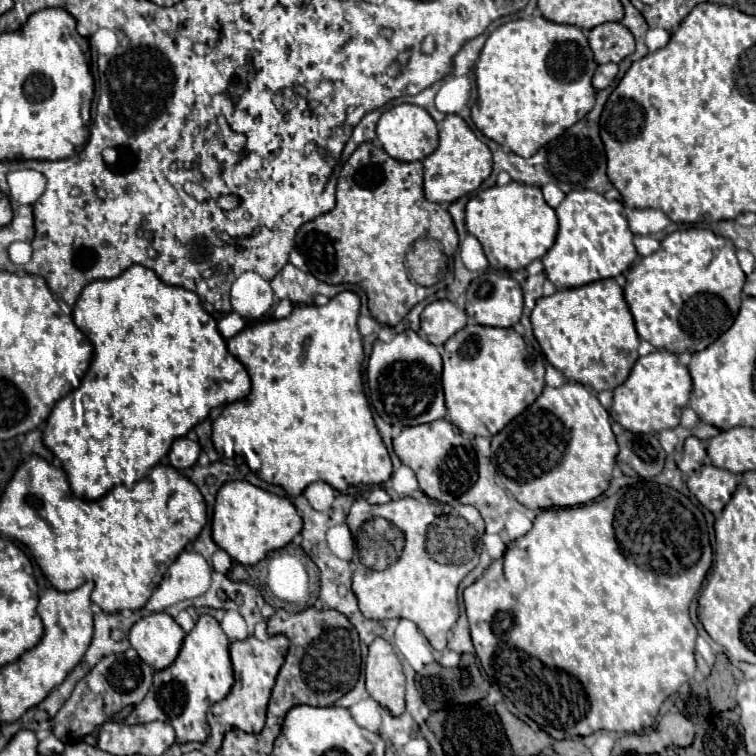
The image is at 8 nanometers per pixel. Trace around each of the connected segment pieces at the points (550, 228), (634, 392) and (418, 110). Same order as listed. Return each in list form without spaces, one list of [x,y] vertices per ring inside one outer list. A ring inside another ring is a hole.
[[[521,182],[491,186],[473,196],[467,202],[465,212],[467,230],[481,242],[493,270],[511,272],[525,268],[529,262],[541,258],[553,246],[557,236],[555,210],[543,200],[539,186],[527,186]]]
[[[655,350],[647,356],[641,356],[631,368],[629,378],[613,390],[613,406],[609,414],[629,432],[649,434],[663,430],[657,434],[657,438],[663,450],[671,454],[677,446],[677,434],[665,428],[675,428],[679,424],[681,410],[687,406],[689,394],[691,394],[691,376],[687,366],[681,364],[673,352]]]
[[[399,104],[399,106],[393,106],[391,110],[383,112],[383,116],[379,118],[377,140],[391,158],[403,160],[403,162],[413,162],[413,160],[423,160],[425,156],[429,156],[437,148],[439,136],[437,136],[437,124],[427,114],[427,110],[423,110],[421,106],[415,106],[415,104]]]

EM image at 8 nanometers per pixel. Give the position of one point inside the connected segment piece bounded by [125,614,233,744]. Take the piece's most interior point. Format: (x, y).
(201, 674)

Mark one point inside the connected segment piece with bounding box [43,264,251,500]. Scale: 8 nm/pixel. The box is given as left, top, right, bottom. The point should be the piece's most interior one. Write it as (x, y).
(160, 366)

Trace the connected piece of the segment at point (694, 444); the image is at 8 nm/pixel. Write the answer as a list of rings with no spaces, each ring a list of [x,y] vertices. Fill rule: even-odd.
[[[689,436],[685,440],[685,446],[683,446],[683,458],[679,462],[679,470],[681,472],[691,472],[691,470],[697,470],[703,466],[707,454],[705,454],[705,444],[695,438],[695,436]]]

